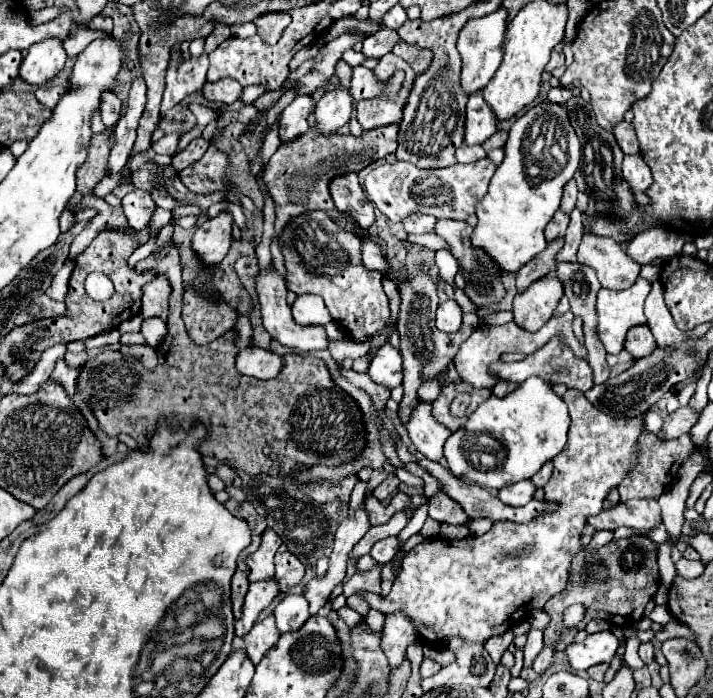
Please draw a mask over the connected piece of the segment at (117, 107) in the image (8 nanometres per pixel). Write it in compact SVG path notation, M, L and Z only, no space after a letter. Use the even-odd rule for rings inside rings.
M105 92L101 94L101 104L99 104L99 114L101 120L107 128L115 126L119 116L121 116L121 100L113 94L113 92Z

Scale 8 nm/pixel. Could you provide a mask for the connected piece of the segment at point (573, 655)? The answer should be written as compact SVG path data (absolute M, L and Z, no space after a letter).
M611 630L589 634L583 642L571 642L565 648L569 666L573 670L587 670L601 662L611 662L619 648L619 642Z

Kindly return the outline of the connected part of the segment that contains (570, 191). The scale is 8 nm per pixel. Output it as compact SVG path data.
M571 178L563 188L561 210L567 210L567 214L571 214L571 210L575 208L575 202L577 202L577 184L575 184L575 178Z

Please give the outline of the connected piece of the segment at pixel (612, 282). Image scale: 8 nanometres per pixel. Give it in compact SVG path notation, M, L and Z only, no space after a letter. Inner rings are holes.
M583 236L577 262L593 268L603 288L625 290L639 276L641 266L633 262L621 244L605 236Z

